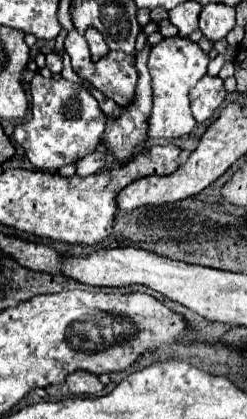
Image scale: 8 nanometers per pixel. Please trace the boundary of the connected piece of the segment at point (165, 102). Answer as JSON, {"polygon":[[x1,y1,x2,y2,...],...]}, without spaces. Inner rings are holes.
{"polygon":[[165,38,161,44,155,44,149,54,149,72,153,86,153,108,147,120,147,136,149,138,181,138,189,134,195,126,193,116,189,114,189,86,193,86,199,78,207,74,209,56,189,38]]}

